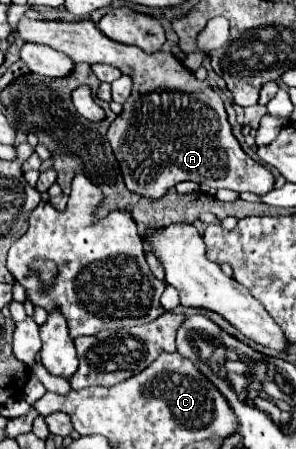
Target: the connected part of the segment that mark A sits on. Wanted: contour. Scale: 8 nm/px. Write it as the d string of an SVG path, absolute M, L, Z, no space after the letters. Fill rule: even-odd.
M23 17L17 29L17 37L29 41L29 43L41 43L49 45L65 55L69 55L75 63L107 63L117 67L121 73L129 73L133 77L133 93L123 105L123 111L115 117L107 131L107 139L113 147L113 153L121 165L121 173L125 179L125 185L129 191L141 195L141 197L153 197L159 199L167 193L169 187L181 183L181 181L195 181L203 189L231 189L231 191L251 191L255 195L265 195L273 189L275 179L273 173L265 167L255 163L239 145L235 135L231 133L231 125L227 121L227 113L223 107L221 97L207 85L207 81L197 81L191 71L185 69L185 65L177 59L173 53L157 51L153 55L141 53L141 49L135 49L131 45L119 45L117 41L111 41L105 37L93 21L79 21L79 23L49 23L49 21L37 21Z

